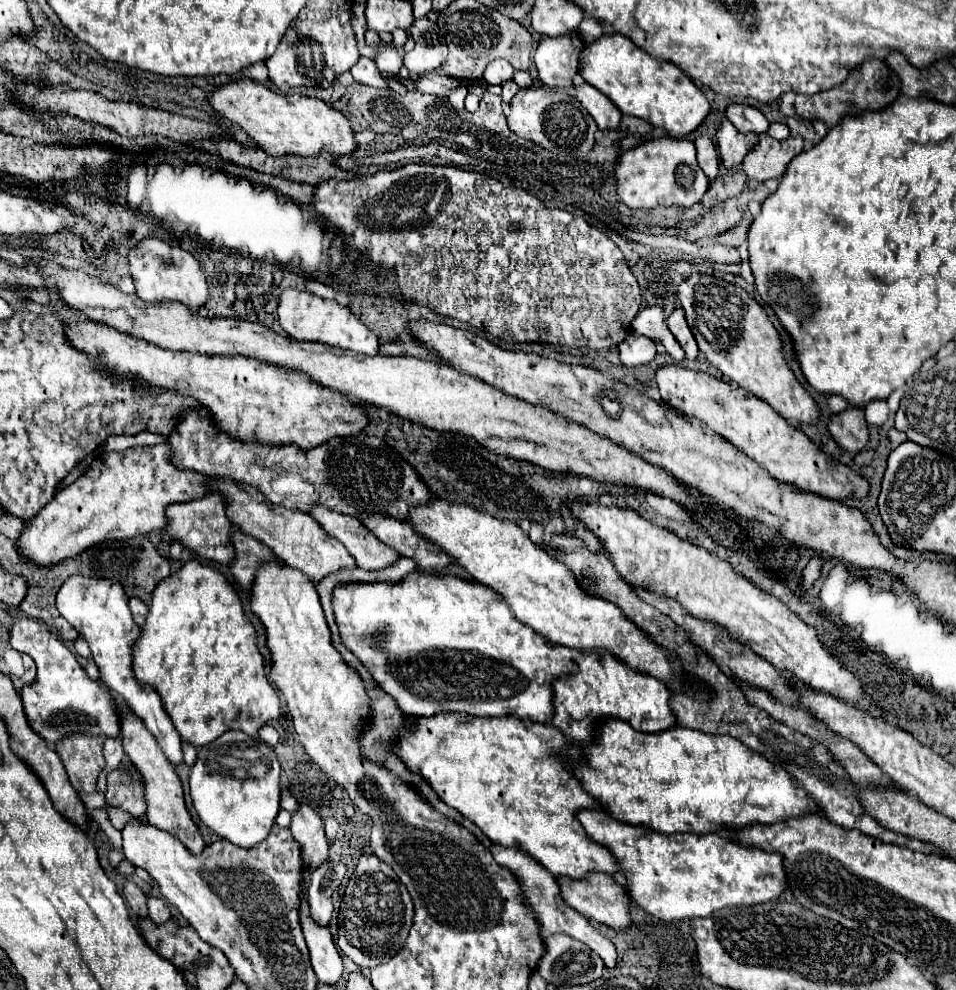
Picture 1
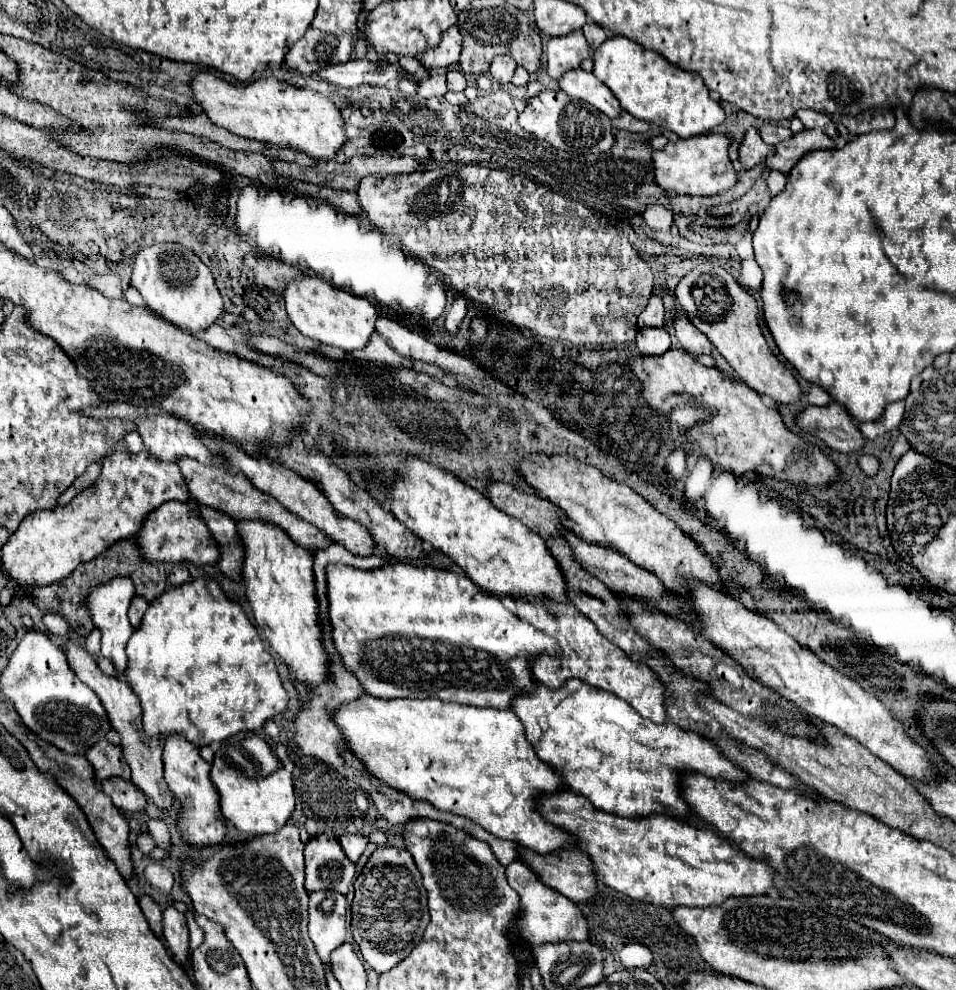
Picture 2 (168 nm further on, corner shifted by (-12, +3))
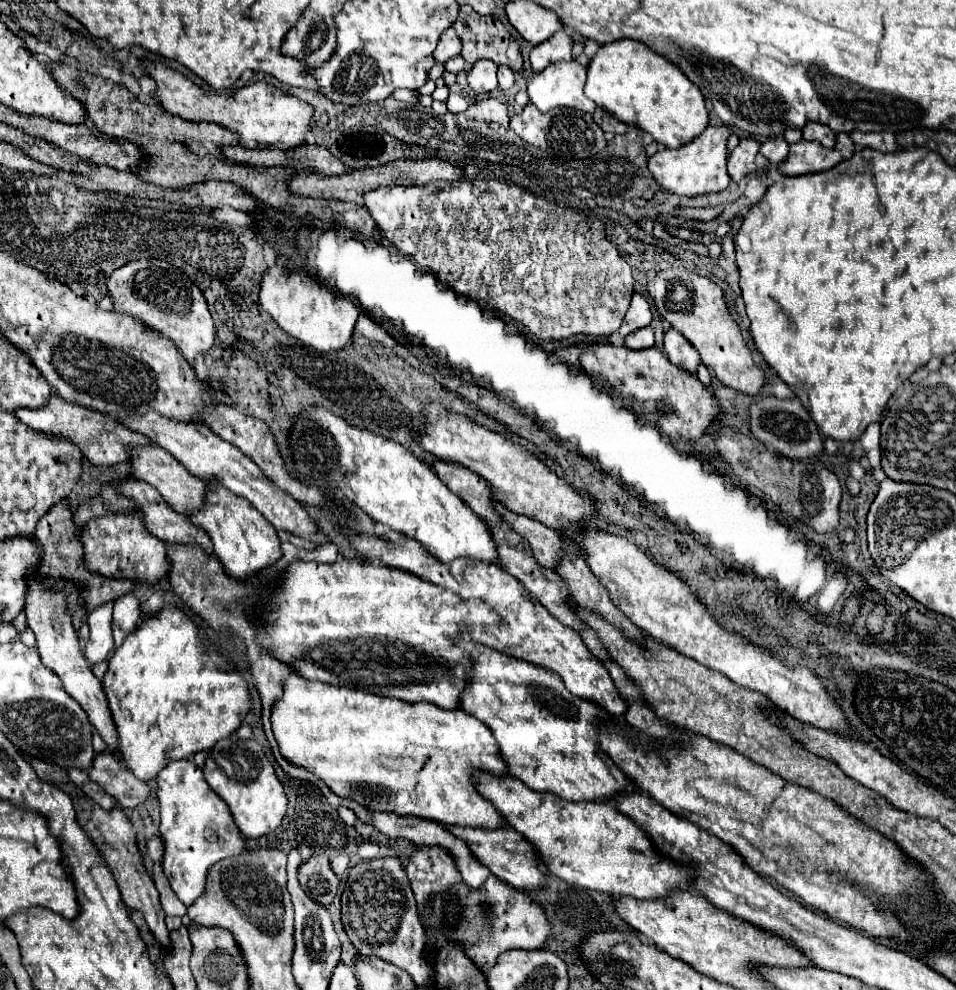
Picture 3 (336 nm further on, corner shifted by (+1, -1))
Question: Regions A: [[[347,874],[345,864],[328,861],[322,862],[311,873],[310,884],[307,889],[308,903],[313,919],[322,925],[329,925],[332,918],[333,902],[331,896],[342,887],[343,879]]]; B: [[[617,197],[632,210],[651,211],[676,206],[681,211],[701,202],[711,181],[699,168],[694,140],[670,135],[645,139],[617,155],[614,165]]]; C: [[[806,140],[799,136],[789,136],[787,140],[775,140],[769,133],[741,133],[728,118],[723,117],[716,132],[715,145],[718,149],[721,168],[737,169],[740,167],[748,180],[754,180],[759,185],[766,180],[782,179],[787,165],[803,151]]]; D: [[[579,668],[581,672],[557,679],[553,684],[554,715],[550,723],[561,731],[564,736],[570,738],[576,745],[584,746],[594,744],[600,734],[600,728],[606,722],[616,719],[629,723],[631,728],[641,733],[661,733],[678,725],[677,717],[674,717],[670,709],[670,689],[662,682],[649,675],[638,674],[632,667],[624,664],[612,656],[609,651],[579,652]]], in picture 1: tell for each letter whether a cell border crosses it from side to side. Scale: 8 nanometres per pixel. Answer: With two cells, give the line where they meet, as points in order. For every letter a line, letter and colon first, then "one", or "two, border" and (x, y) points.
A: one
B: one
C: two, border (758, 134), (757, 142), (744, 155), (740, 167)
D: one

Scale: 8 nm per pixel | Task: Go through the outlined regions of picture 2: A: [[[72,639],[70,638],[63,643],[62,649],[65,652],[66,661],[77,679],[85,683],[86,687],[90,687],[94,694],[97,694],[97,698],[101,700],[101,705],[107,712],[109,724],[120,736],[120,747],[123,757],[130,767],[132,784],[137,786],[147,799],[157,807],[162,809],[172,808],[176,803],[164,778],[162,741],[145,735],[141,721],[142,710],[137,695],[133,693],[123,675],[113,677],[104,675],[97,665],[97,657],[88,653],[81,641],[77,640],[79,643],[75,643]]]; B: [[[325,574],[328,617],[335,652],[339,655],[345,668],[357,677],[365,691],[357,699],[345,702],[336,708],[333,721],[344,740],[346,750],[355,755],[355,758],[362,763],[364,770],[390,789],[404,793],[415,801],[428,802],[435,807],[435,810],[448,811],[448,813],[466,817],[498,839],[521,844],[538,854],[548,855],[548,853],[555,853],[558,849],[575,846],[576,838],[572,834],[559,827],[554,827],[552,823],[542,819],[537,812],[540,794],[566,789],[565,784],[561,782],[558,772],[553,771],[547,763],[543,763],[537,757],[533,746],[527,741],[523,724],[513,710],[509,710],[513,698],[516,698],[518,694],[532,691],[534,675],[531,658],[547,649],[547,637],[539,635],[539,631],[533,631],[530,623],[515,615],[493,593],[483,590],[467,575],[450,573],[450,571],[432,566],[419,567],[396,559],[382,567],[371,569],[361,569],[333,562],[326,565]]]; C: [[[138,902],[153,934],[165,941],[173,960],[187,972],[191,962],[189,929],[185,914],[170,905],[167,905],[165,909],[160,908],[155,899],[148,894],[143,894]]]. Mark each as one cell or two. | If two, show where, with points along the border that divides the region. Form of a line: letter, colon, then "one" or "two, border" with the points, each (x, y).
A: one
B: two, border (364, 693), (367, 692), (380, 698), (440, 698), (445, 701), (508, 710)
C: two, border (163, 909), (161, 912), (161, 922), (164, 940)

